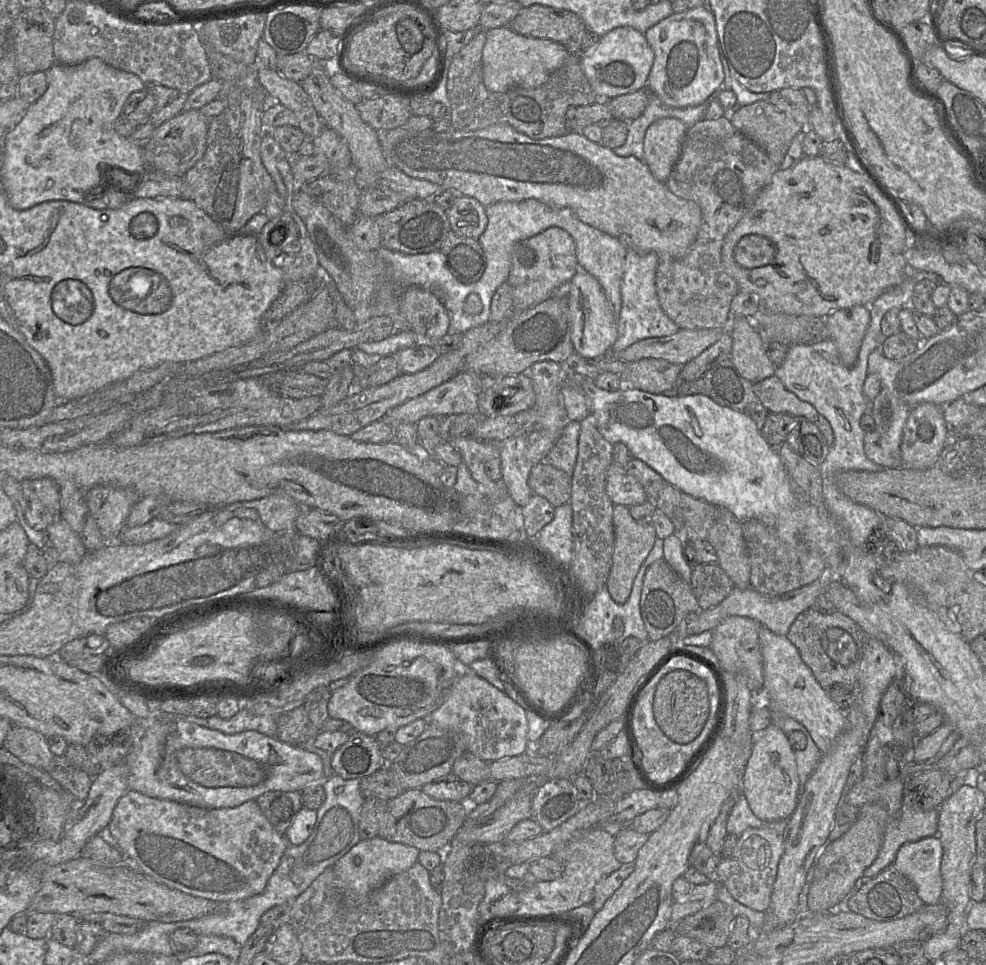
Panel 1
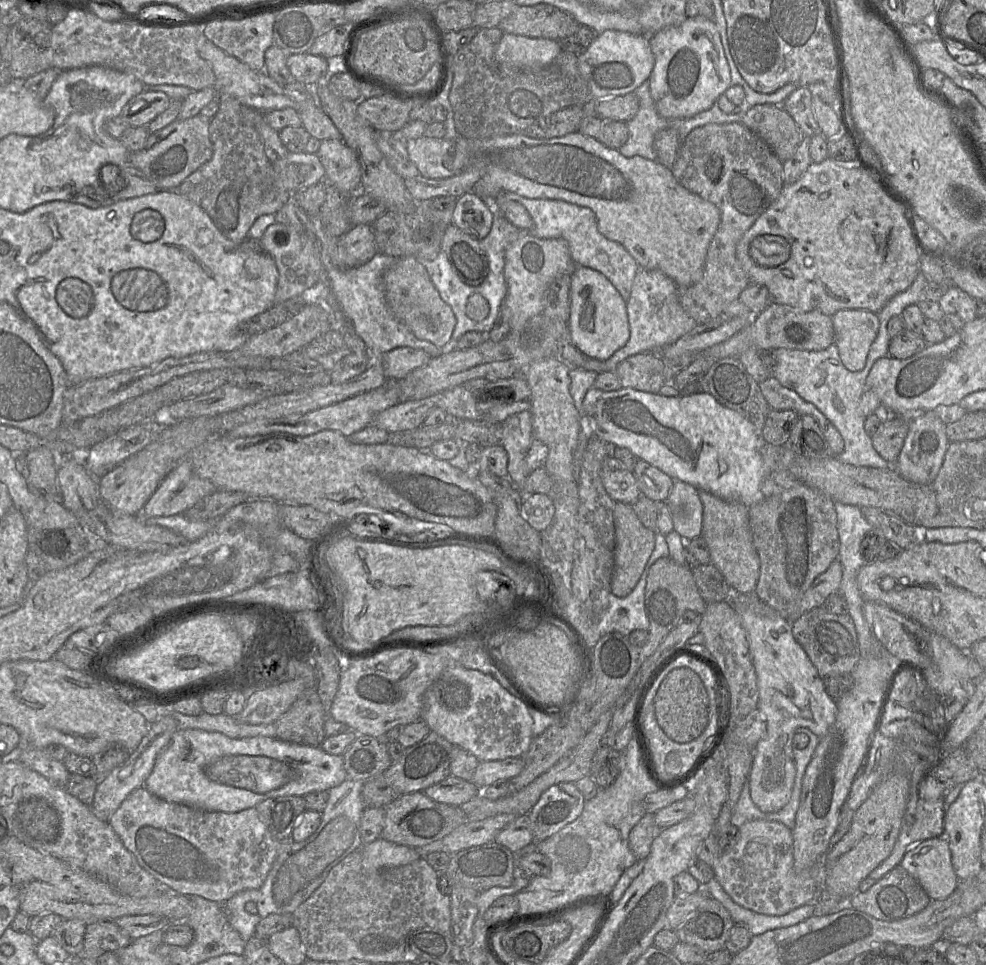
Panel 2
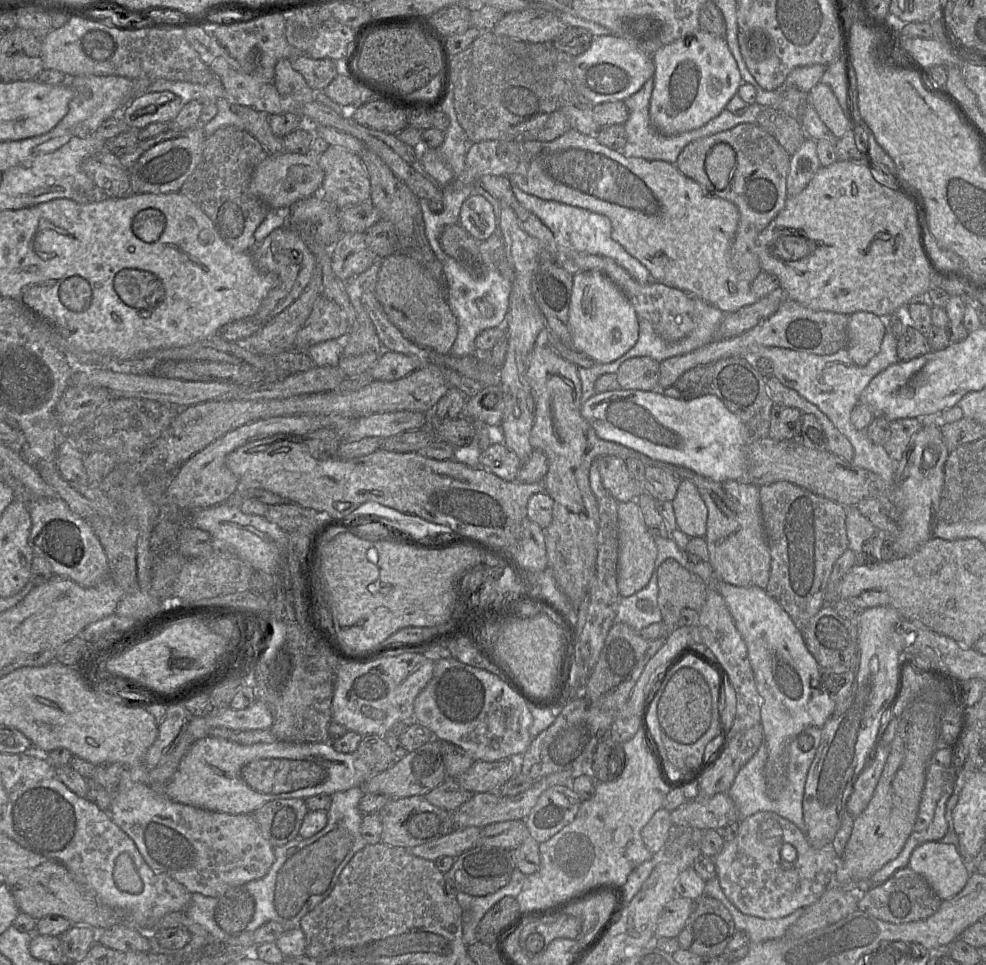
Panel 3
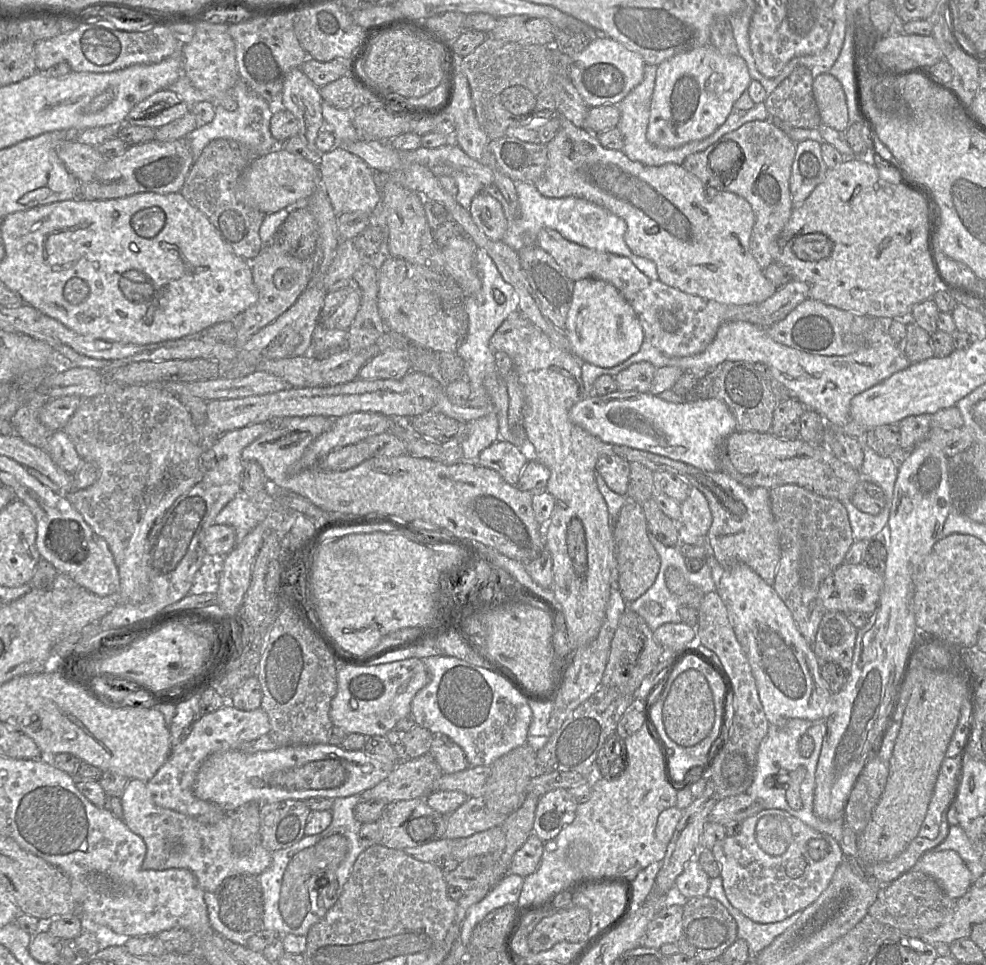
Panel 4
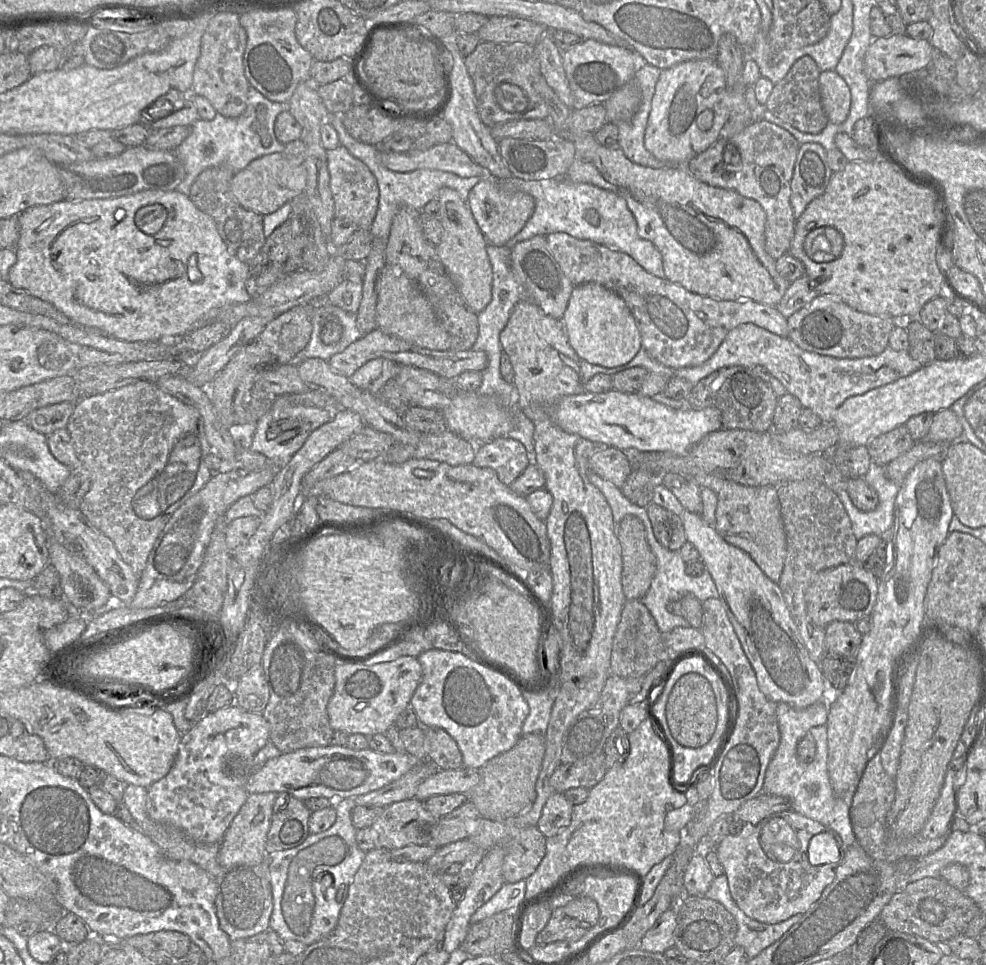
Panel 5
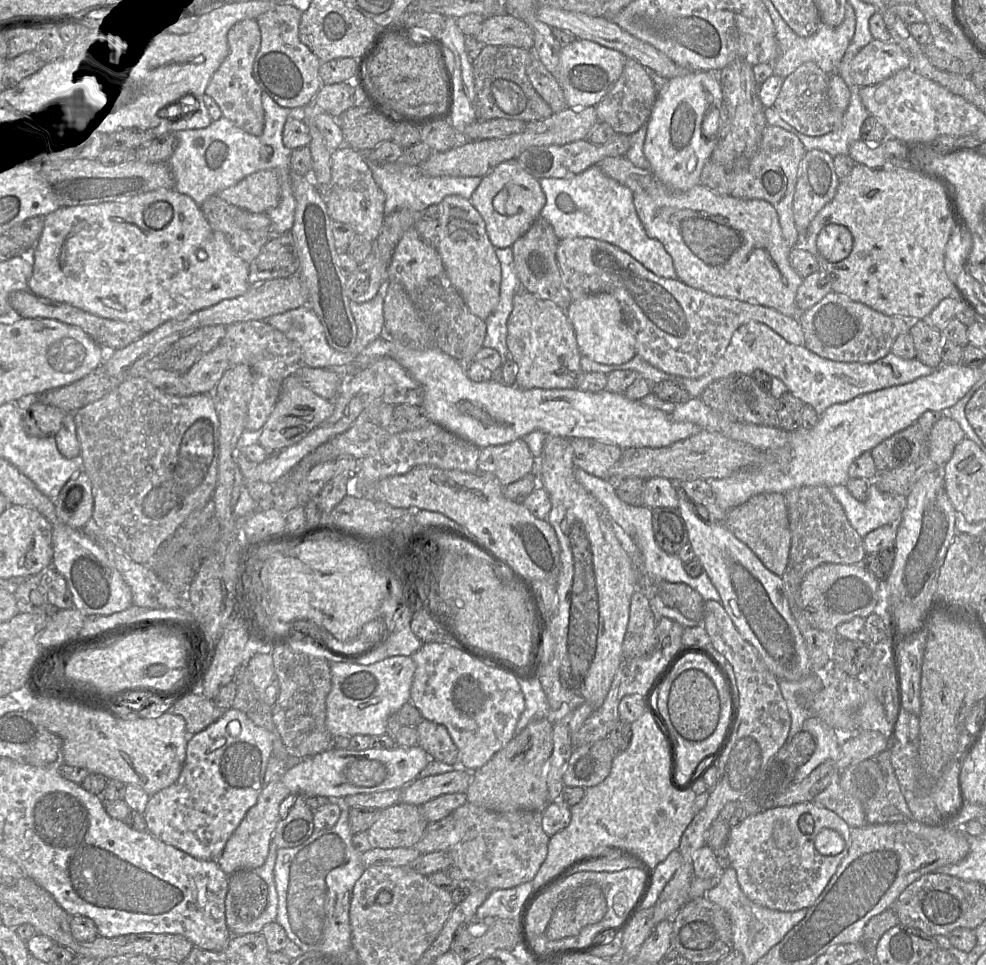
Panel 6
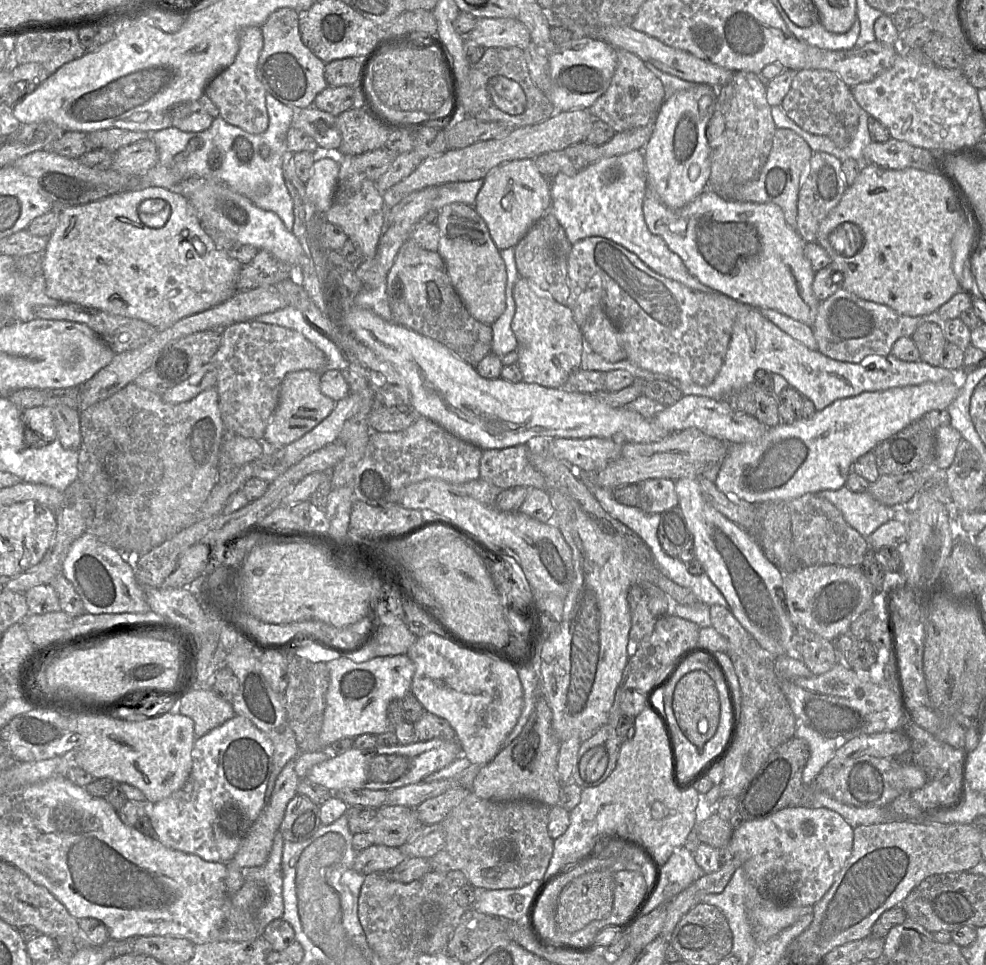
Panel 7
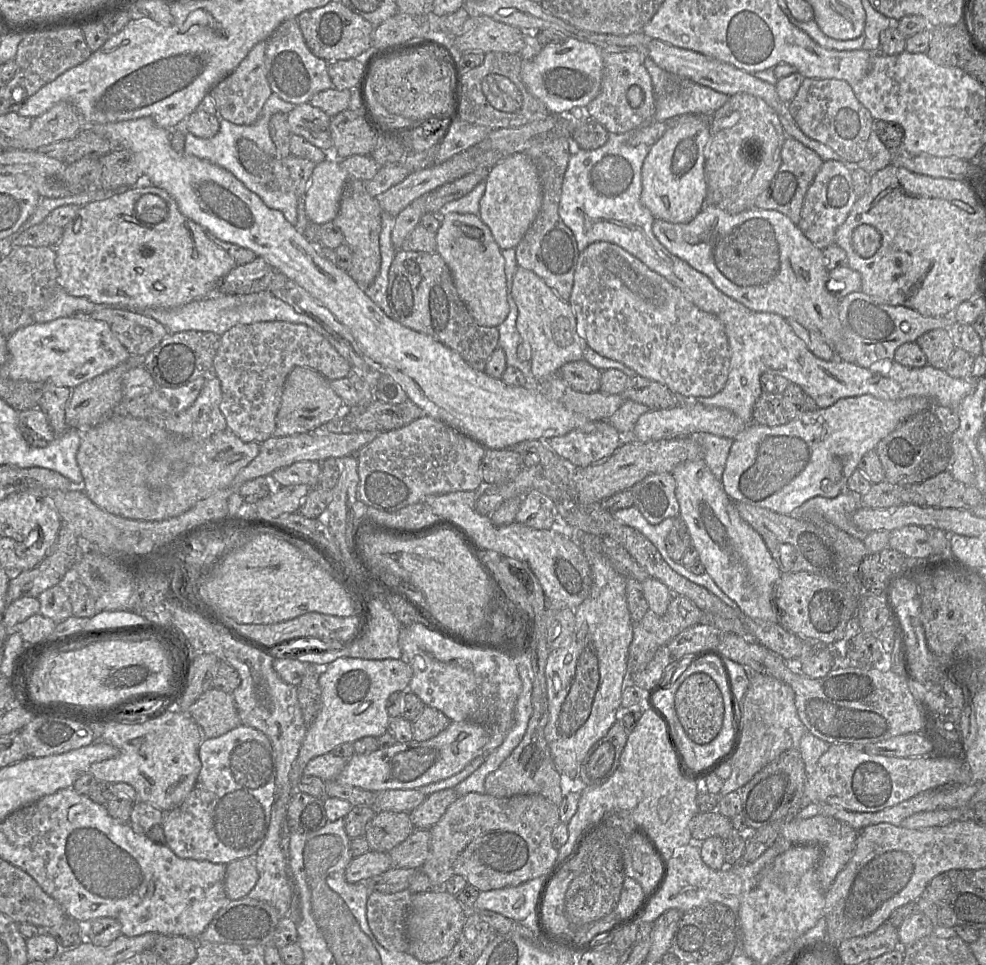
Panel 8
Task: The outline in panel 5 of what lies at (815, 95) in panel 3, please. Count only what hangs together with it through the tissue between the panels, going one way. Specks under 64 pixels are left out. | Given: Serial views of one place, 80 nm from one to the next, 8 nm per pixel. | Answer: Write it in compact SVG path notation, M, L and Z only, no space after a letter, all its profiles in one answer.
M834 70L823 71L819 76L819 92L829 121L833 124L843 123L851 106L851 93L845 80Z

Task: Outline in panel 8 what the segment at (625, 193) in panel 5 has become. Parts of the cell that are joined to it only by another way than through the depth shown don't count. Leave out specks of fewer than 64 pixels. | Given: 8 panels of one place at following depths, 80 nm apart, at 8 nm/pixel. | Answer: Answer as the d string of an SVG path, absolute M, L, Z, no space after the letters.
M705 205L688 223L671 223L654 219L652 231L659 242L673 255L706 275L725 295L756 312L768 312L793 319L808 330L817 333L834 352L842 337L839 320L840 300L826 288L829 270L822 250L814 246L801 229L786 215L776 210L752 207L738 214Z

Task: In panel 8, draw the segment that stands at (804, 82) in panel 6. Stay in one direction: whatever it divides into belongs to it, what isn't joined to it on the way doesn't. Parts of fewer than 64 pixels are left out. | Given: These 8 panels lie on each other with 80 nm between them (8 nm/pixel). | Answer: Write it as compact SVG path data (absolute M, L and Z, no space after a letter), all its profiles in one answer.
M805 78L796 96L787 103L787 113L808 137L835 151L849 162L869 158L867 142L875 119L856 98L851 85L838 79Z

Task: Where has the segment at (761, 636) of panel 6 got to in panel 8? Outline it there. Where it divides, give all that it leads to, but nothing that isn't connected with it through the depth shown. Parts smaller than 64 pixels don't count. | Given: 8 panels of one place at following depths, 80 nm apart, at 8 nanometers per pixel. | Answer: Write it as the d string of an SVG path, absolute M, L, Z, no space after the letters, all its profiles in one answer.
M703 458L680 464L671 474L676 483L675 495L680 508L679 517L688 529L691 544L696 549L705 572L737 604L743 614L754 620L778 623L773 604L773 590L781 572L762 537L740 517L734 501L726 494L721 481L713 475Z

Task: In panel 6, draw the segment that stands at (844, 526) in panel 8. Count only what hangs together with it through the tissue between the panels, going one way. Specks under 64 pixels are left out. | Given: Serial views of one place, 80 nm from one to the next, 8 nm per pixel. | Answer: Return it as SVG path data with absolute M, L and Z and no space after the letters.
M875 479L869 482L868 498L865 502L856 500L846 485L829 489L843 507L850 525L862 538L881 526L898 526L906 504L905 496L881 492L875 484Z

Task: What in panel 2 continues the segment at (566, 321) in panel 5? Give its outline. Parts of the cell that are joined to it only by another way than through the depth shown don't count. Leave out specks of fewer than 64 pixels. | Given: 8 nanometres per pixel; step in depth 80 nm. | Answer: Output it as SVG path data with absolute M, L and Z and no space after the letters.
M576 267L571 275L568 330L573 344L583 355L605 361L626 345L630 337L626 303L603 274Z

